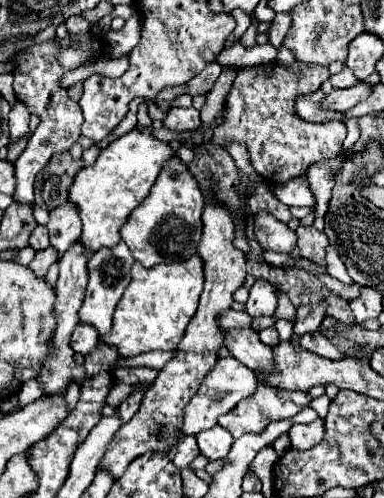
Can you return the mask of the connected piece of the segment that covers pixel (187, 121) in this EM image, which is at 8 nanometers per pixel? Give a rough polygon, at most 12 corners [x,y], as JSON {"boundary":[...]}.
{"boundary":[[172,107],[164,117],[170,131],[196,131],[200,111]]}

